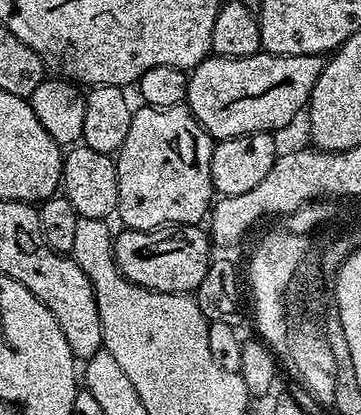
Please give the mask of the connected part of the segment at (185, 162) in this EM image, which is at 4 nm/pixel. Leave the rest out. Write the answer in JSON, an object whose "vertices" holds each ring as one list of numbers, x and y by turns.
{"vertices":[[140,105,133,110,130,133,122,141,115,156,118,173,118,219,133,231,155,231,165,225,196,225,209,214,214,203,210,161,214,140,206,133,187,106,149,107]]}

